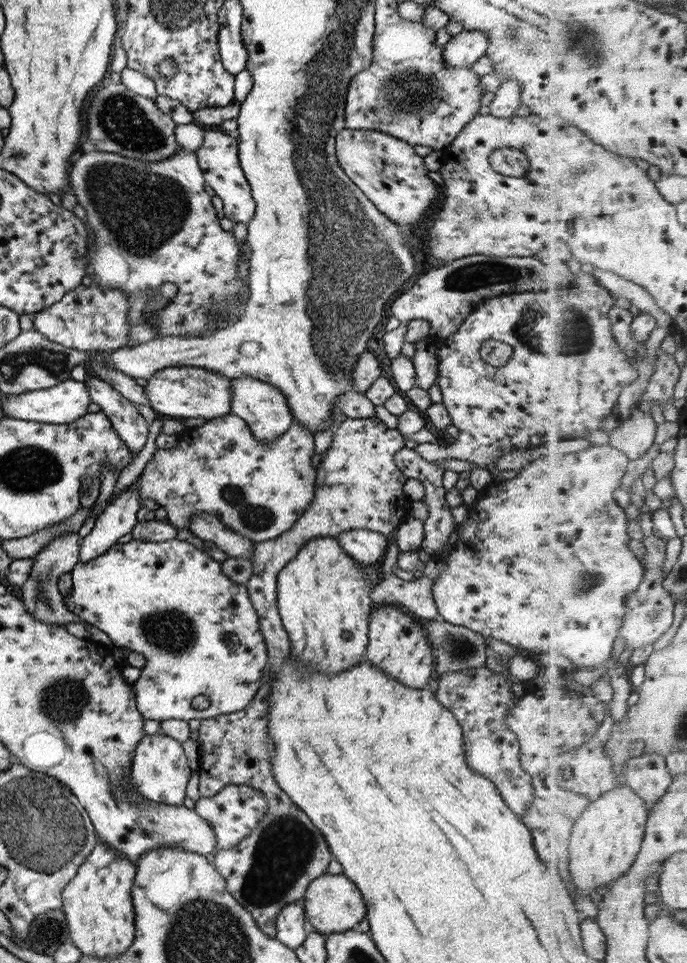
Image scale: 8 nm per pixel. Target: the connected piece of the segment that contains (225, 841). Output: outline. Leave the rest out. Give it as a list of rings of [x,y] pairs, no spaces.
[[[229,785],[218,790],[209,798],[200,797],[194,802],[193,810],[211,827],[215,835],[216,850],[234,847],[249,834],[261,818],[264,818],[268,804],[263,793],[243,785]]]

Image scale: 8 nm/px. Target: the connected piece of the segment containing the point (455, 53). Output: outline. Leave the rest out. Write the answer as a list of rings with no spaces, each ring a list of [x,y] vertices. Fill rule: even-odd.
[[[463,29],[453,35],[441,48],[441,56],[446,69],[469,67],[487,49],[487,33],[485,31],[468,31]]]

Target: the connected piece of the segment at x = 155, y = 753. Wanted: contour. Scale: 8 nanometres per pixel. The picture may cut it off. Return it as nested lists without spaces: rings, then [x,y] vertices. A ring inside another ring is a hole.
[[[143,735],[135,745],[130,764],[130,778],[145,799],[169,806],[179,806],[185,800],[185,784],[191,774],[180,742],[163,735]]]

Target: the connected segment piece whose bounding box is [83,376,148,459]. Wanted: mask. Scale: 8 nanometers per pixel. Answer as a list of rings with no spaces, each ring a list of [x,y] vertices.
[[[85,377],[83,385],[87,388],[91,403],[99,406],[99,411],[109,420],[111,430],[123,441],[131,458],[135,458],[145,444],[148,430],[135,405],[97,377]]]

